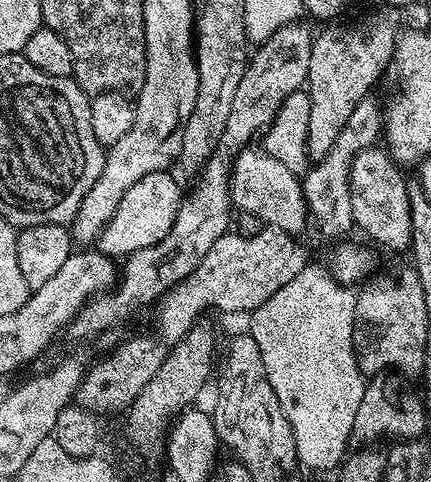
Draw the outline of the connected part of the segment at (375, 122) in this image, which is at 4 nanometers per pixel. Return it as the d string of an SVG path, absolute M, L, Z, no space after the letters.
M366 97L358 104L358 108L354 108L350 120L346 120L346 128L338 132L338 140L334 140L331 152L325 158L319 159L308 173L303 175L304 199L308 204L309 215L326 236L342 238L350 228L353 229L353 200L350 192L352 161L360 150L373 149L384 129L382 106L381 103L376 103L374 98Z

